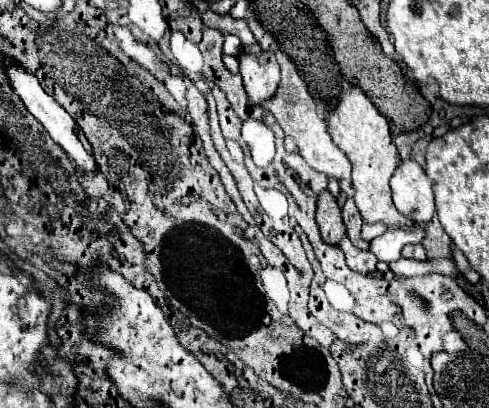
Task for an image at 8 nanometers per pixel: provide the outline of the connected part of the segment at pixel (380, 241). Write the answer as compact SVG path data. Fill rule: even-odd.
M416 226L416 228L394 228L394 230L386 230L386 234L370 240L370 252L382 260L382 262L392 262L400 258L400 250L406 244L416 244L422 242L424 238L424 228Z

